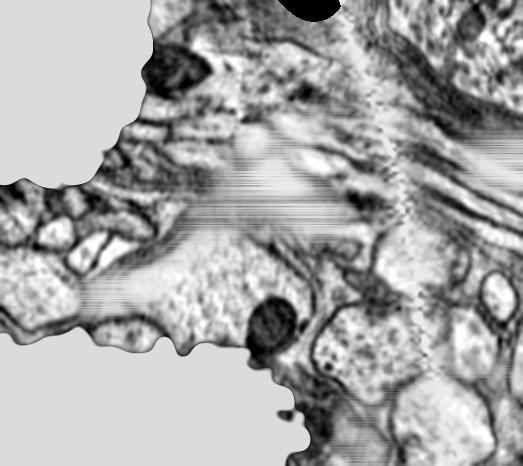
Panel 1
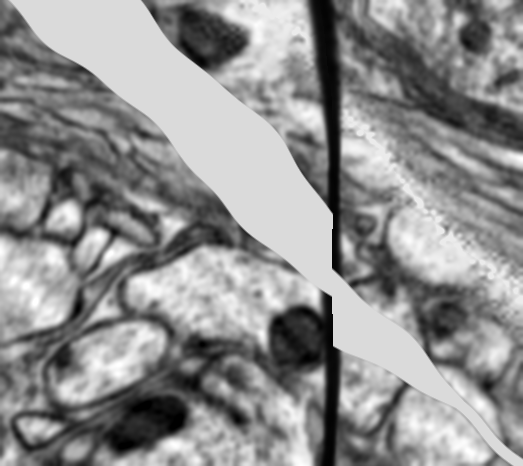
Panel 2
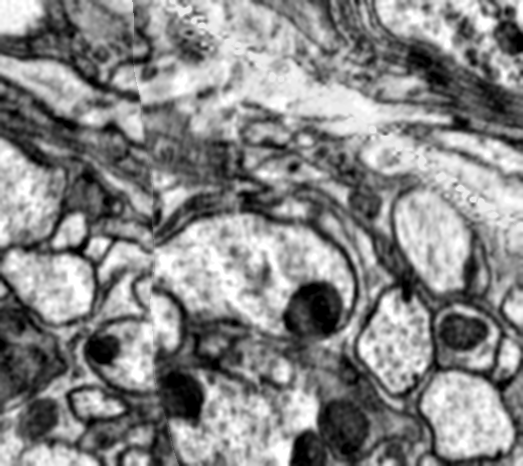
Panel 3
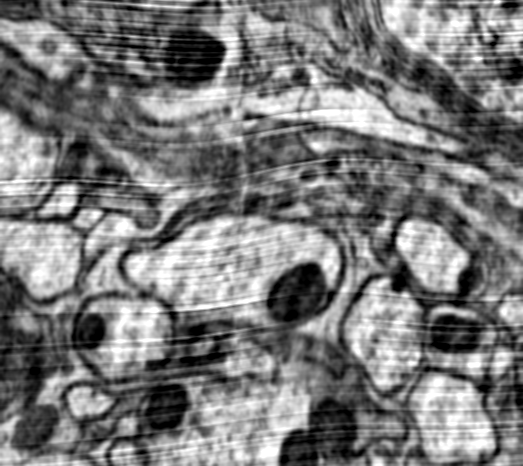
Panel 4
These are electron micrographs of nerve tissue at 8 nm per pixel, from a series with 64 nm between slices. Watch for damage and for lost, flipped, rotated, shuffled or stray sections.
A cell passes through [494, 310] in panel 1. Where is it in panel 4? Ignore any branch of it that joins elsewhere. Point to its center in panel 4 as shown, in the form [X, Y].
[516, 309]

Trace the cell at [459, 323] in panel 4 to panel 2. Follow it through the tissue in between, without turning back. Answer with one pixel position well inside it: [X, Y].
[451, 321]

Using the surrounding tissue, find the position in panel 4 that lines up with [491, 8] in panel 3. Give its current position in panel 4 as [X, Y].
[487, 37]

